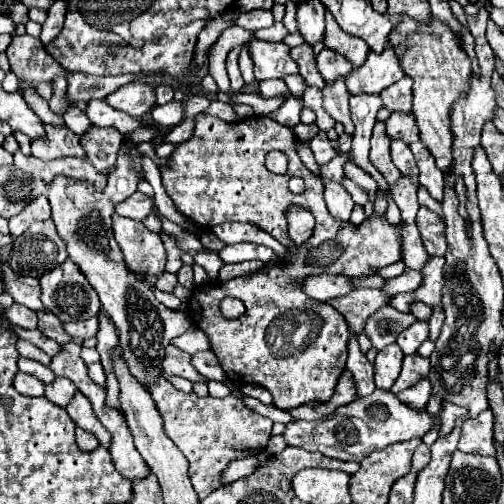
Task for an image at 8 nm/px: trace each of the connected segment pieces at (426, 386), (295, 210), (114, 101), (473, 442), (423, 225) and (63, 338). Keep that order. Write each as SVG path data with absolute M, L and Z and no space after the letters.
M420 379L412 387L398 393L398 399L404 401L406 405L410 405L412 409L424 409L428 403L428 397L430 397L430 381L428 379Z
M292 207L288 213L288 221L290 221L290 229L288 229L290 239L296 245L306 243L306 239L312 235L312 229L314 229L312 213L306 209L300 209L300 207Z
M132 81L132 83L126 83L124 87L120 87L118 91L110 93L106 97L106 103L112 109L124 111L132 117L144 117L154 107L154 91L140 81Z
M490 409L482 411L478 417L474 419L466 419L462 423L462 435L460 435L460 443L458 449L462 453L478 453L478 455L496 455L496 447L494 447L494 415Z
M430 209L418 211L418 229L422 235L422 243L428 251L428 255L444 255L446 253L446 225L434 215Z
M38 311L36 317L38 317L38 329L46 337L50 337L58 343L68 343L70 341L70 335L66 335L66 331L62 329L62 321L56 315L52 315L50 311Z

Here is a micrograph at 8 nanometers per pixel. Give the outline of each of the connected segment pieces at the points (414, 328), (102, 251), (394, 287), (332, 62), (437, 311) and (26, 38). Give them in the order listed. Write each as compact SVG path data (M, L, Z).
M416 321L416 323L412 323L410 327L406 327L406 329L398 335L396 343L402 347L404 355L412 355L412 353L418 351L418 347L422 345L422 341L428 337L426 327L428 327L428 323Z
M124 141L122 147L124 147L122 161L116 161L114 171L108 175L108 187L102 193L94 191L92 185L86 181L58 175L48 185L48 199L52 205L52 219L56 223L58 235L66 243L68 257L78 265L78 269L86 275L88 283L98 291L106 315L114 321L118 329L122 355L126 357L130 373L140 383L144 383L144 387L150 387L154 379L162 373L162 359L164 359L166 345L174 337L182 335L192 325L192 319L190 315L164 307L154 297L152 287L144 279L132 275L112 235L110 217L114 213L114 205L136 193L136 187L144 175L142 171L144 153L138 151L138 147L130 141Z
M404 269L402 275L398 277L392 277L392 279L386 279L384 287L380 291L386 291L386 293L404 293L404 291L414 291L418 285L422 283L422 277L418 271L412 271L412 269Z
M322 49L316 57L316 67L320 71L320 75L324 77L324 83L330 85L336 79L346 79L352 71L352 65L336 51L332 49Z
M434 307L432 317L430 317L428 323L430 323L430 339L436 341L438 335L440 335L440 327L442 327L442 323L444 323L444 315L442 315L442 309L440 309L440 307Z
M14 35L10 47L6 49L12 73L22 81L20 91L36 89L42 81L52 81L66 71L56 63L44 49L42 41L30 35Z

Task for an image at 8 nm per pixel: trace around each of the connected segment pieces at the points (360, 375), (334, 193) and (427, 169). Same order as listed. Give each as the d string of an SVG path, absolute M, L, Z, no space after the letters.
M350 335L350 355L348 355L348 371L352 371L358 395L370 395L376 385L374 385L374 365L366 359L362 353L356 335Z
M326 183L324 195L326 195L326 205L328 205L330 215L338 221L348 221L354 209L354 201L348 195L348 191L338 183Z
M422 143L410 145L418 169L420 169L420 185L428 189L428 193L432 195L432 199L436 199L438 203L442 203L442 189L444 189L444 177L442 171L438 171L434 157L430 155L430 151L426 147L422 147Z

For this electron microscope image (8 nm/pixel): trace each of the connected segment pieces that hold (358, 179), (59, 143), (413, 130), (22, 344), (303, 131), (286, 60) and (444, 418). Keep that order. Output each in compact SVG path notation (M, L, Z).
M346 163L344 165L344 175L348 177L348 179L352 179L360 189L364 189L366 193L368 193L368 201L374 201L376 199L376 181L366 173L366 171L362 171L360 167L356 167L354 163Z
M46 125L44 139L32 141L32 155L42 161L54 161L64 157L86 159L78 135L74 135L68 127L52 127L52 125Z
M392 113L386 121L386 135L390 141L404 141L406 145L418 141L418 127L414 121L414 115L404 115L404 113Z
M18 339L18 353L20 353L22 357L30 357L30 359L36 359L36 361L40 361L40 363L44 363L44 365L50 365L50 357L48 357L42 349L38 349L36 345L32 345L30 341Z
M300 123L294 127L294 135L298 135L298 139L302 139L302 141L310 141L316 133L318 133L316 125L302 125Z
M252 39L250 53L254 59L256 81L284 79L286 75L298 75L298 65L290 57L290 47L284 43L266 43Z
M442 403L438 437L450 435L450 429L454 429L456 419L460 419L460 417L464 417L464 415L466 415L466 409L464 409L464 407L458 407L458 405L454 405L454 403Z

